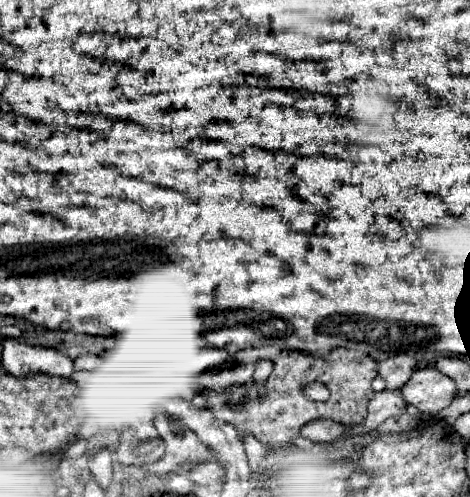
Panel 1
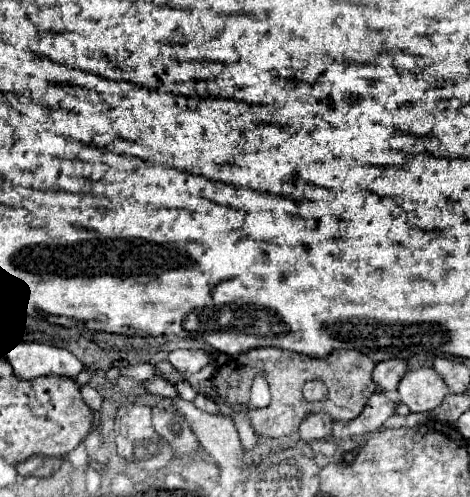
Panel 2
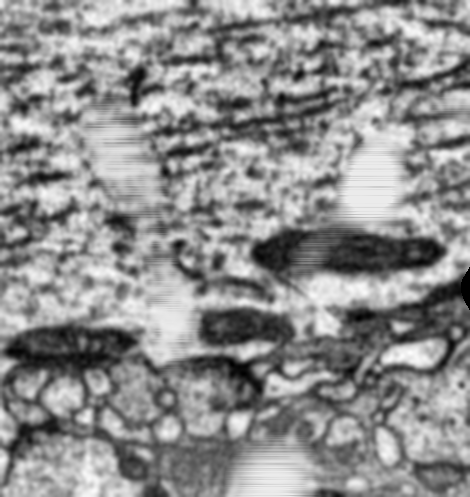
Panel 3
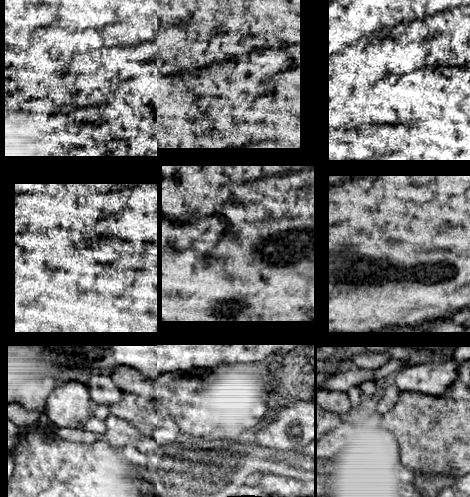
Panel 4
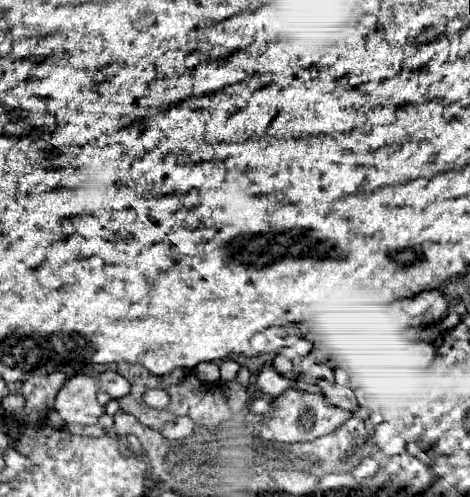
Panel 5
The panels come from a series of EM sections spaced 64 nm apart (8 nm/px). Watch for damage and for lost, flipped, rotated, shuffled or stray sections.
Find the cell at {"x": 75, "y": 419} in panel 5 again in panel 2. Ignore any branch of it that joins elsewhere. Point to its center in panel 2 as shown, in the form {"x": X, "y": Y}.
{"x": 421, "y": 390}

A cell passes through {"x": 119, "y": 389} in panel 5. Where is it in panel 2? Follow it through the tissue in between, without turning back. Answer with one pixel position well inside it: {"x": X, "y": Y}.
{"x": 386, "y": 374}

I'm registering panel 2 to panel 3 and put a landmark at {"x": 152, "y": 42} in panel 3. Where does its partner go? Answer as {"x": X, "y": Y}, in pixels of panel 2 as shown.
{"x": 308, "y": 49}

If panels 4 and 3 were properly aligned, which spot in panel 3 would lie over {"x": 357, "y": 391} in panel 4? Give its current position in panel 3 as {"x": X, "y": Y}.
{"x": 363, "y": 383}

